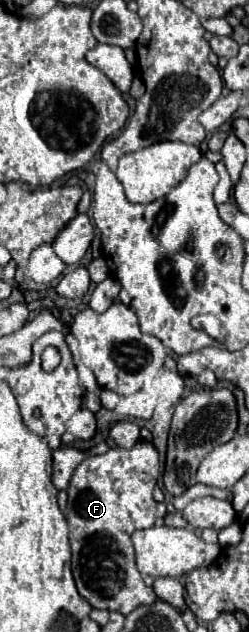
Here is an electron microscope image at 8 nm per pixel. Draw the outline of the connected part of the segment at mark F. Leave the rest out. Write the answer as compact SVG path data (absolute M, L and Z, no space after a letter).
M137 441L131 449L109 449L103 455L91 455L83 461L71 479L69 487L69 507L67 507L67 523L71 531L71 547L73 547L73 577L79 595L95 609L121 611L121 615L129 615L139 605L151 605L157 601L153 587L143 583L141 573L135 567L135 551L131 545L131 533L141 527L151 527L155 523L155 499L153 489L157 485L157 477L161 475L161 463L158 452L149 441Z

